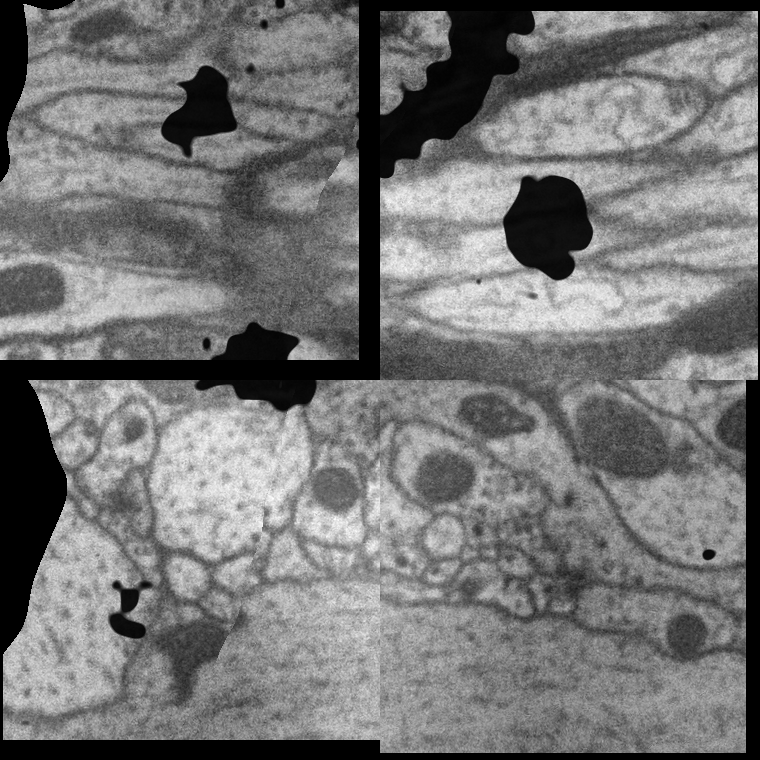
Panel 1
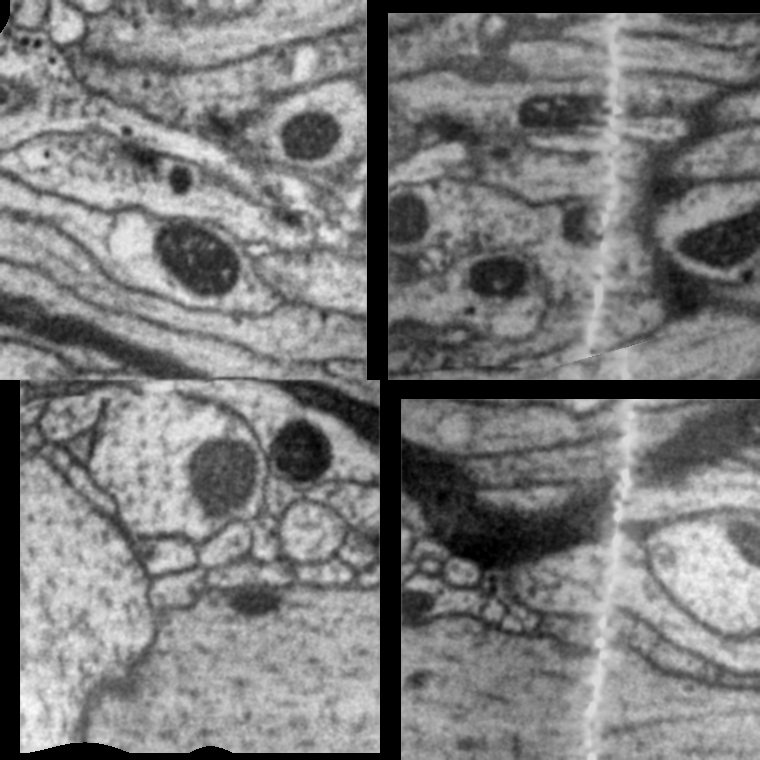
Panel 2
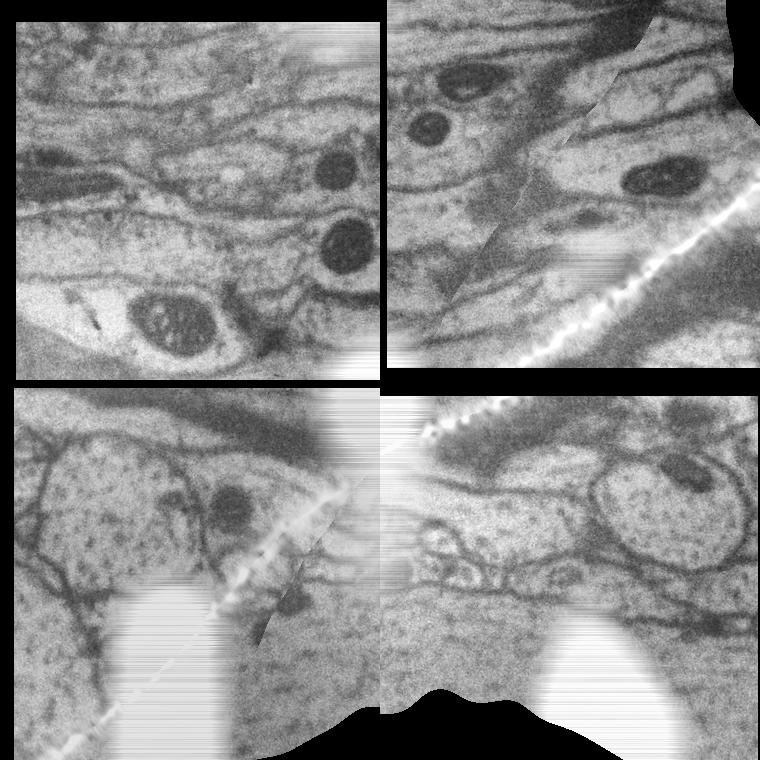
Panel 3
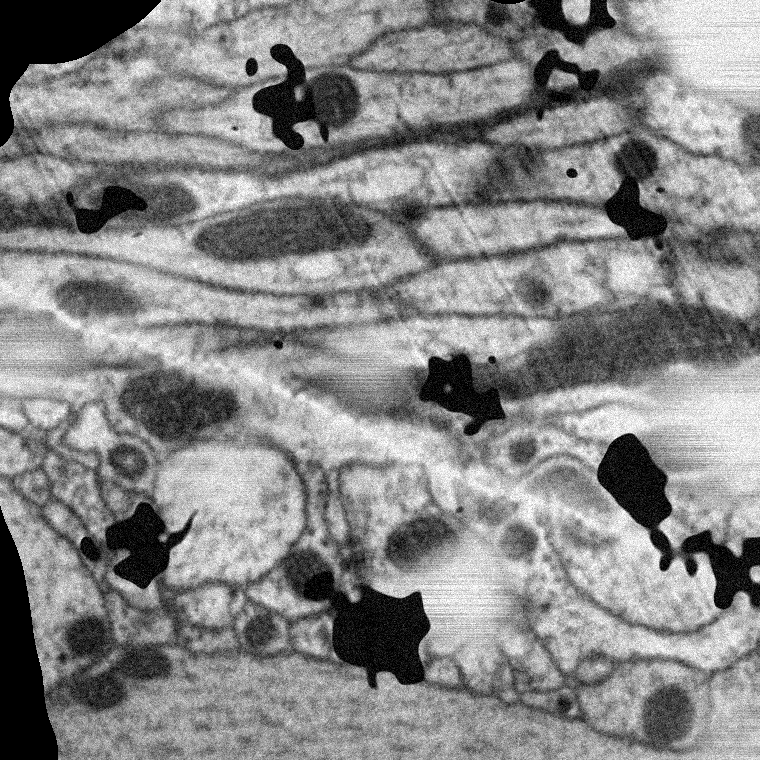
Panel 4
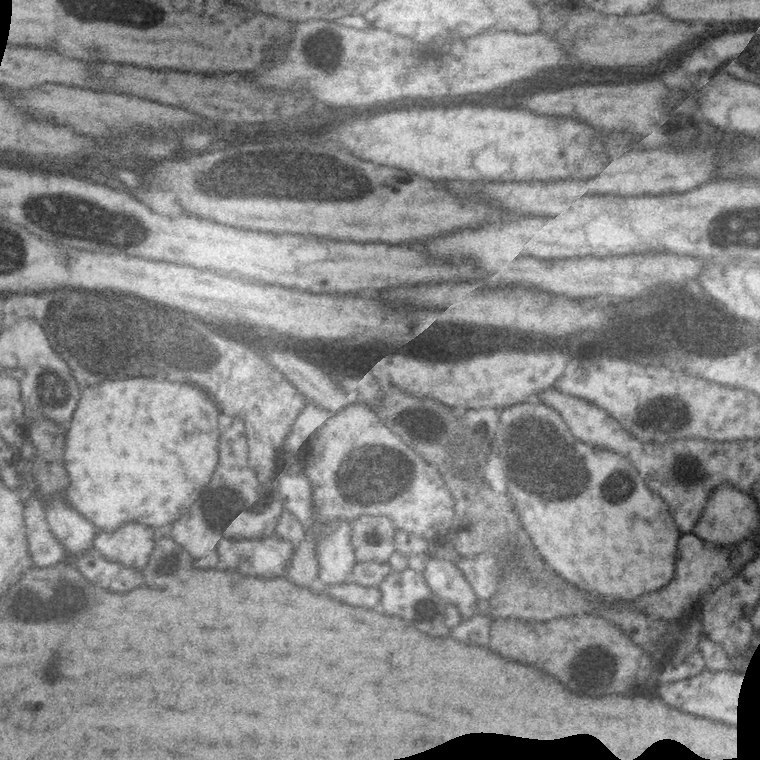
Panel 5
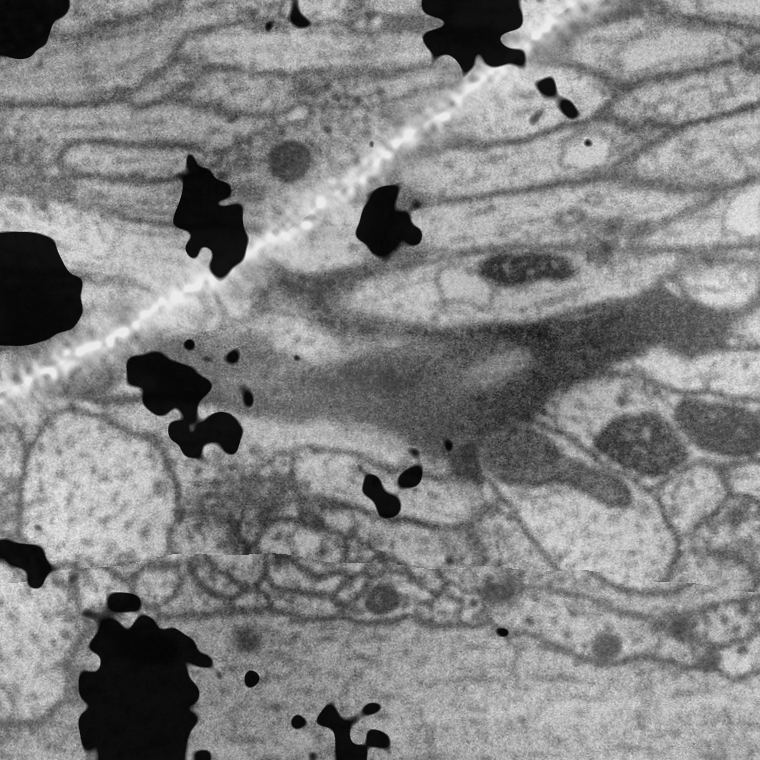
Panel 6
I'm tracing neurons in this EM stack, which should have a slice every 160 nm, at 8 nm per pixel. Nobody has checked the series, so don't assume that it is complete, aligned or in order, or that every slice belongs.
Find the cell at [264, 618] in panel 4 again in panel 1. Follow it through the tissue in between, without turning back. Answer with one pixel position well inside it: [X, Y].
[288, 561]

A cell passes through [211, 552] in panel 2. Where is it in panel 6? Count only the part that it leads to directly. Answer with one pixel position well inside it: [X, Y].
[155, 586]

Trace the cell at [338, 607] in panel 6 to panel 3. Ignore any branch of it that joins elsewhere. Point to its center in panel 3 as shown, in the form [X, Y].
[315, 566]

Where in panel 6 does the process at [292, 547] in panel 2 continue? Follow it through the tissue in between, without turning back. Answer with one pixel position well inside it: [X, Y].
[208, 546]

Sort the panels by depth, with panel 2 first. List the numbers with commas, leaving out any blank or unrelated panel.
2, 3, 6, 1, 5, 4

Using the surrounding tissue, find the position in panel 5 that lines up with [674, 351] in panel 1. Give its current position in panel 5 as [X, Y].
[609, 368]

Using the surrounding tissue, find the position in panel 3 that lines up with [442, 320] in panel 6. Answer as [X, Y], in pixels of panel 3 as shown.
[489, 272]

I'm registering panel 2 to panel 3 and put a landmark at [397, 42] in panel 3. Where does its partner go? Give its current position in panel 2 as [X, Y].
[487, 60]

